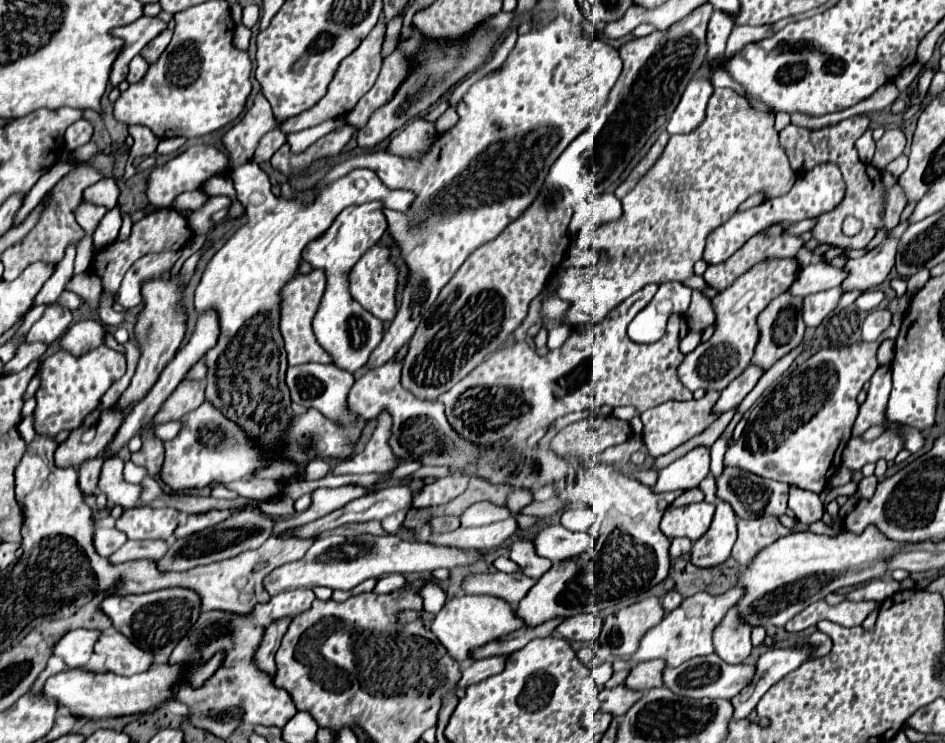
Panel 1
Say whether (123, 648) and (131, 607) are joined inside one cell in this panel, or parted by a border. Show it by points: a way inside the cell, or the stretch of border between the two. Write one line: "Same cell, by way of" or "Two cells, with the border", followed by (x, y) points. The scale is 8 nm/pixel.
Two cells, with the border (112, 626), (119, 633), (125, 635), (127, 639), (130, 639), (137, 647), (150, 651), (155, 656), (156, 662)

